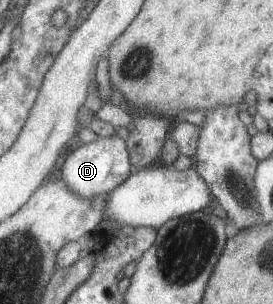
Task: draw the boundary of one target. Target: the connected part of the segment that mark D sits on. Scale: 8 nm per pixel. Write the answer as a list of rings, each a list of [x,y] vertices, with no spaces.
[[[120,135],[99,137],[76,149],[71,155],[65,157],[61,163],[63,178],[70,184],[70,188],[84,198],[94,198],[100,194],[110,194],[118,186],[126,184],[132,176],[134,168],[130,152],[129,141]]]

